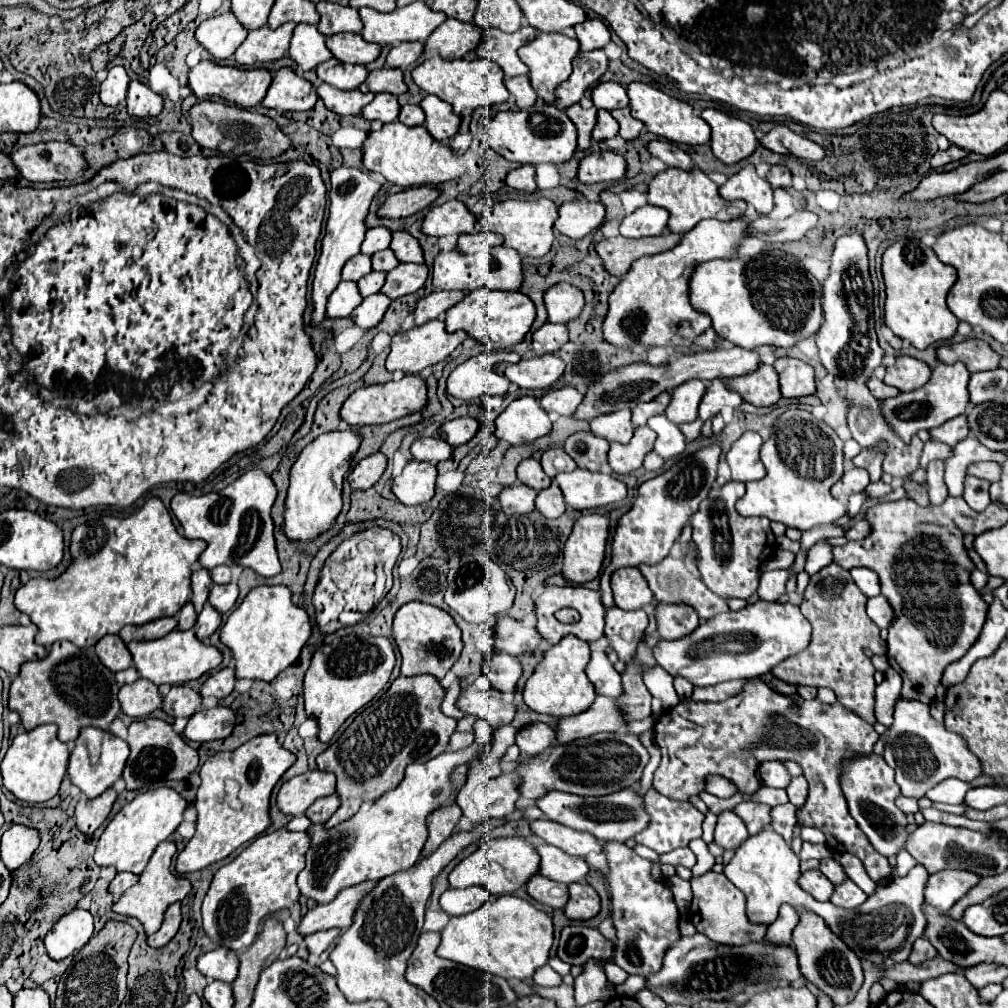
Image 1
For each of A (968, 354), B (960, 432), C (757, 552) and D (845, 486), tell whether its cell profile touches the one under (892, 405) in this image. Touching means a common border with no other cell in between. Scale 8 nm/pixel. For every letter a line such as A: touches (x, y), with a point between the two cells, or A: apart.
A: touches (956, 363)
B: touches (947, 420)
C: apart
D: apart

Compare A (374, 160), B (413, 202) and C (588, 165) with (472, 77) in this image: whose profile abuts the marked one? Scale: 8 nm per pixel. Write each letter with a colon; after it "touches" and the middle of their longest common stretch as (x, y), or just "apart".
A: apart
B: apart
C: apart

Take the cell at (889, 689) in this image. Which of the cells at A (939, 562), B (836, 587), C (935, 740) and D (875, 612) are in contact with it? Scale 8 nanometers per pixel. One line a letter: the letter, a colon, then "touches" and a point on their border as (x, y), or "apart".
A: touches (901, 679)
B: touches (874, 703)
C: touches (892, 713)
D: apart

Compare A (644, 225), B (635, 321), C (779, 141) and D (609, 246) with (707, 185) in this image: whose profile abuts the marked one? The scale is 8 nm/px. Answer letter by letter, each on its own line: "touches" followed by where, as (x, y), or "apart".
A: touches (664, 210)
B: touches (710, 218)
C: apart
D: touches (673, 232)

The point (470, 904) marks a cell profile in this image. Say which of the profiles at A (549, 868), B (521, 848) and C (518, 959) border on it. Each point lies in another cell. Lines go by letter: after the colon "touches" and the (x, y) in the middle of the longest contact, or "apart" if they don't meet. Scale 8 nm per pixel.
A: apart
B: touches (473, 885)
C: touches (471, 911)

